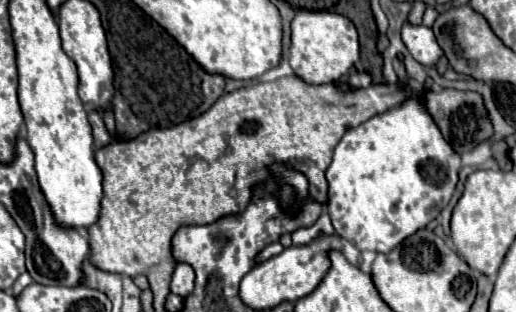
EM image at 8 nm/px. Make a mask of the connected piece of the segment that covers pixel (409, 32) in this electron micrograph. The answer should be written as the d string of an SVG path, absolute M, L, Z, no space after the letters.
M405 22L401 28L401 38L403 38L403 44L407 46L407 50L411 52L411 56L425 66L435 66L435 62L443 56L441 48L433 36L433 30L423 24L413 26L413 24Z

